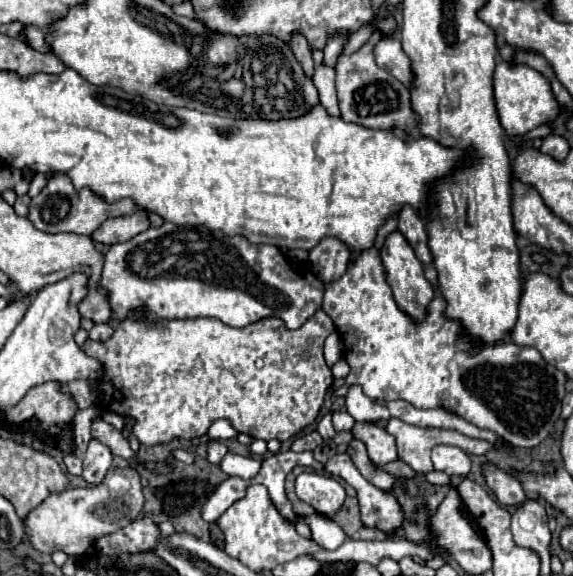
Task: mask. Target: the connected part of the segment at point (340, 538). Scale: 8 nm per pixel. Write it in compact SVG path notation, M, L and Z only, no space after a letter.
M318 515L302 517L302 519L310 525L312 539L316 543L320 543L324 549L334 551L334 549L338 549L344 543L346 535L344 535L344 531L342 531L342 527L338 523L326 519L326 517L318 517Z

